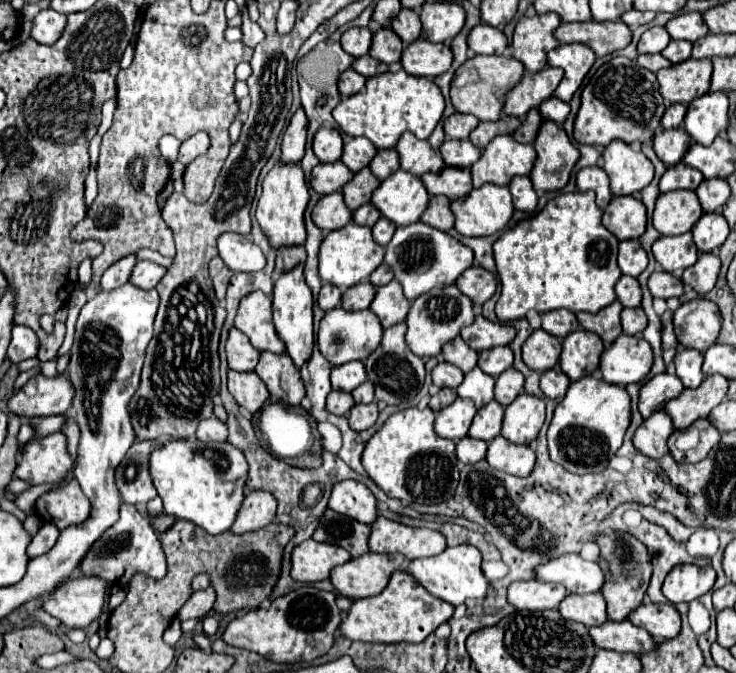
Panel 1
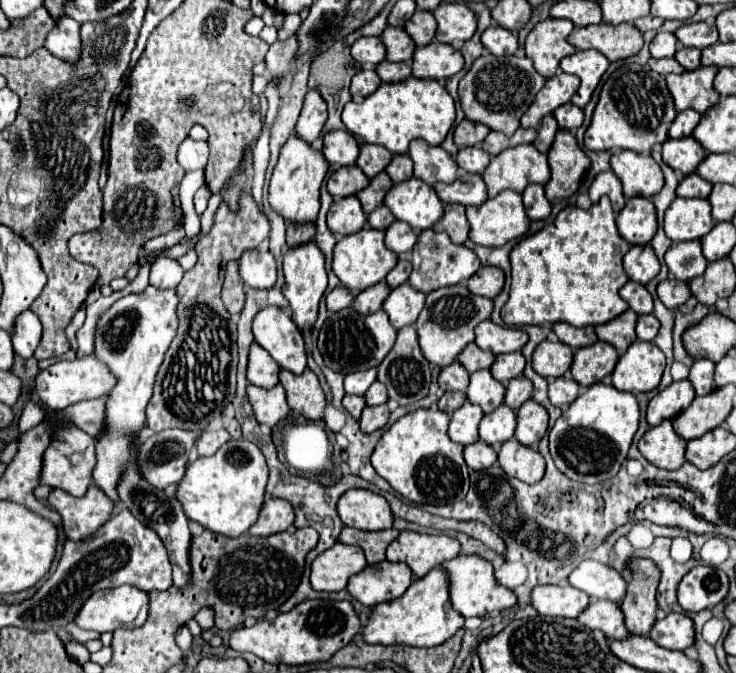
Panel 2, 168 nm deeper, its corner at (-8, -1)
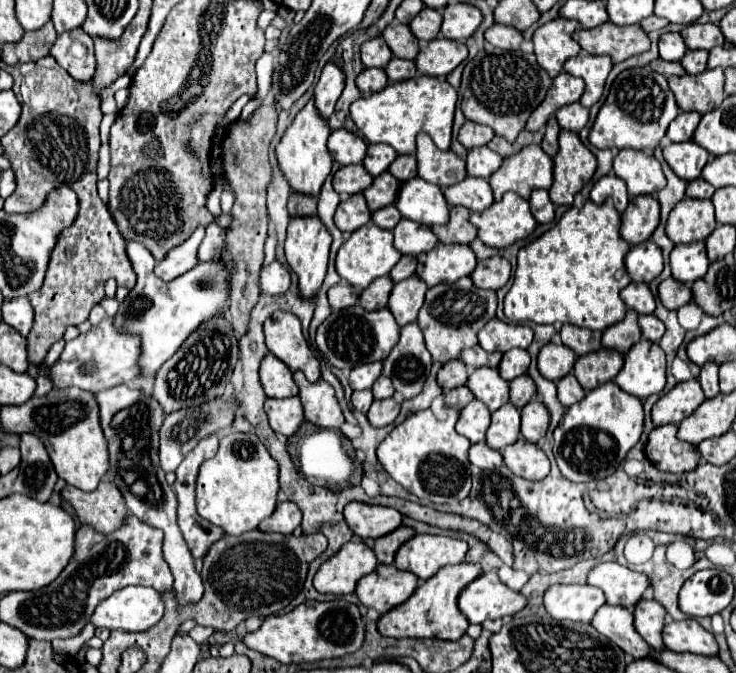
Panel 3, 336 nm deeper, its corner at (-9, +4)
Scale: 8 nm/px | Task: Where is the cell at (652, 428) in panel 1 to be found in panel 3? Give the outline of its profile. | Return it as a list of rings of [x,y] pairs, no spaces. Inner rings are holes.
[[[661,425],[649,433],[649,441],[645,447],[647,459],[659,471],[685,473],[697,467],[701,455],[695,445],[677,439],[677,425]]]

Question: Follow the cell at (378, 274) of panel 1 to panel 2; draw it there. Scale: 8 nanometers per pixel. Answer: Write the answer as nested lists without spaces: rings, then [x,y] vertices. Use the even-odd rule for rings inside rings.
[[[404,256],[398,260],[398,264],[394,266],[394,270],[386,276],[386,282],[390,288],[396,288],[400,284],[404,284],[410,278],[410,270],[412,270],[412,262]]]

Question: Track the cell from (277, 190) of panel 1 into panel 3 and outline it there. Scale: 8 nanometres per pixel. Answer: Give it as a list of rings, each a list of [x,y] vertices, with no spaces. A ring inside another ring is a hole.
[[[313,99],[295,115],[293,123],[287,127],[281,143],[275,149],[277,161],[279,161],[279,169],[283,173],[283,177],[287,179],[289,187],[293,193],[303,193],[303,195],[313,195],[317,197],[321,191],[323,181],[327,179],[327,175],[331,173],[331,153],[327,151],[327,137],[329,137],[331,129],[327,125],[327,121],[323,121],[313,105]]]

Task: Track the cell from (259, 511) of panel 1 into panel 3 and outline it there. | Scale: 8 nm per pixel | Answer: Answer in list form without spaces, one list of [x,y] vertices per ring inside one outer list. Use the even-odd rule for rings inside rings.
[[[291,501],[277,503],[275,511],[271,517],[263,519],[259,523],[259,529],[265,533],[281,533],[281,535],[291,535],[297,527],[301,525],[301,511],[297,505]]]

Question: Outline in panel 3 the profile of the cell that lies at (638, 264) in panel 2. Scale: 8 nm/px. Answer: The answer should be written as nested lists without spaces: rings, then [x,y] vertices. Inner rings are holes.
[[[651,239],[645,243],[633,245],[631,251],[625,255],[625,267],[633,281],[649,283],[663,271],[661,249]]]

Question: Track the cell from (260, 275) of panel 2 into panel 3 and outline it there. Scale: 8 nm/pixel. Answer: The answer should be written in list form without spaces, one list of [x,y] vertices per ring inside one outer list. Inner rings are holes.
[[[273,261],[273,263],[261,267],[259,283],[261,283],[261,291],[263,293],[281,295],[281,293],[285,293],[289,289],[291,275],[289,275],[289,271],[279,261]]]

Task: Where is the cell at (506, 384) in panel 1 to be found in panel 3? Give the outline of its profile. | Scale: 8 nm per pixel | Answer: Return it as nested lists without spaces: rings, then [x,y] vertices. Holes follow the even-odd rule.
[[[521,375],[517,379],[511,381],[511,393],[509,393],[509,401],[521,409],[525,407],[531,399],[535,397],[535,383],[529,375]]]

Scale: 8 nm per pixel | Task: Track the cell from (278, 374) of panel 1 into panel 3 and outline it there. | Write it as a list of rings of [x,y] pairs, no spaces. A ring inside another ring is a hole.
[[[295,371],[293,379],[299,387],[299,397],[303,403],[305,419],[319,427],[325,427],[325,429],[339,429],[345,419],[343,419],[341,407],[335,399],[333,387],[323,379],[311,383],[305,379],[305,375],[301,371]]]

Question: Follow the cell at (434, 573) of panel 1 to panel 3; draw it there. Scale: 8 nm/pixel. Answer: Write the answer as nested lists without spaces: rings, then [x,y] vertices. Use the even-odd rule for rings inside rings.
[[[485,571],[473,579],[459,595],[459,609],[469,623],[515,615],[527,605],[527,599],[499,581],[495,571]]]

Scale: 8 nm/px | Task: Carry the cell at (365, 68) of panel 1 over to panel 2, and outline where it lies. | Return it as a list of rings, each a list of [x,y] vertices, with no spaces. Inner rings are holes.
[[[384,60],[376,66],[376,72],[382,78],[382,82],[388,82],[388,84],[402,82],[404,78],[412,76],[410,64],[406,64],[406,62],[388,62],[388,60]]]

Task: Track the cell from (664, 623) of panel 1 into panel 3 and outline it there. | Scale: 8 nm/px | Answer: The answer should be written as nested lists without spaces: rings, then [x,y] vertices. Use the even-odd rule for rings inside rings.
[[[691,617],[667,623],[663,627],[663,643],[667,649],[679,653],[689,651],[697,655],[717,655],[715,637]]]

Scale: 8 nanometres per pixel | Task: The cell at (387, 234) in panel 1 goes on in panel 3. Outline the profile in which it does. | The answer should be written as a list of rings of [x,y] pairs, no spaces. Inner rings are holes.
[[[401,219],[393,229],[393,235],[395,249],[399,249],[403,255],[419,255],[421,251],[429,251],[437,245],[437,237],[433,235],[431,227],[409,219]]]

